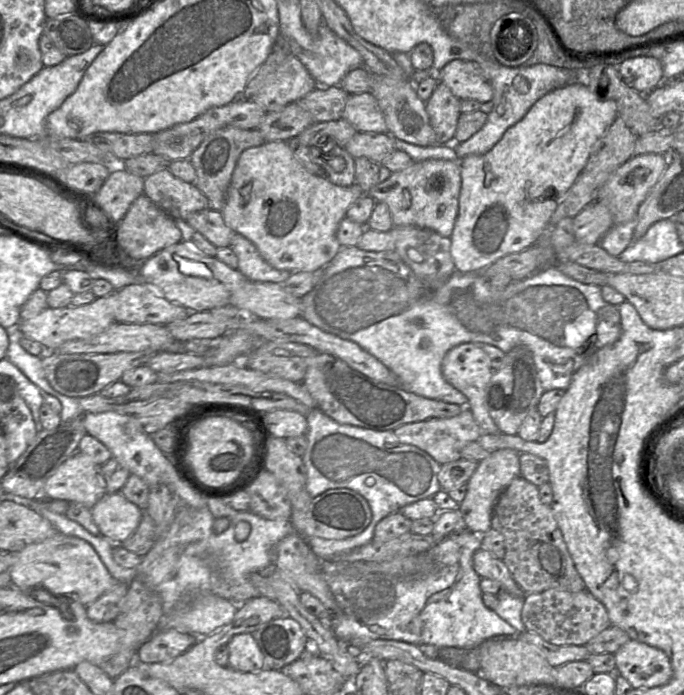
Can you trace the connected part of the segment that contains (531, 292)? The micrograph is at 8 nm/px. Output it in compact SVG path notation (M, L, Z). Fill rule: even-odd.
M357 246L341 247L331 262L329 262L323 269L324 272L319 282L309 293L301 298L300 317L326 332L357 343L364 350L375 356L387 366L396 375L401 387L406 391L426 398L457 404L463 407L468 406L467 397L449 384L444 379L441 371L441 364L445 354L458 344L468 342L489 344L498 347L504 353L509 352L516 346L526 346L532 354L536 372L543 390L566 390L571 382L573 374L592 356L592 354L604 346L615 343L622 333L619 308L603 299L601 295L601 286L582 283L566 276L557 268L556 262L539 269L527 278L512 281L504 288L496 288L492 286L490 281L486 279L481 272L454 271L444 283L428 282L416 275L414 271L404 263L395 250L374 252L362 250Z

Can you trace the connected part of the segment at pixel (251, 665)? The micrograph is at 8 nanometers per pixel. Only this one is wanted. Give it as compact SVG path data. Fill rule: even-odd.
M251 633L235 635L227 644L228 666L243 673L259 672L265 669L265 660Z

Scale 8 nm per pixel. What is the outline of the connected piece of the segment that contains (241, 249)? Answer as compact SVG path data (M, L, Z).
M235 233L230 247L238 258L237 269L248 280L282 284L292 272L272 267L259 253L256 246L241 234Z

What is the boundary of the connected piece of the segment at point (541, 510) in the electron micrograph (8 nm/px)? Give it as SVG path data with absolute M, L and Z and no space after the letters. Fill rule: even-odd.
M523 477L514 478L494 506L491 528L503 535L506 546L503 562L525 593L553 588L569 592L586 590L553 511L541 501L536 485Z

